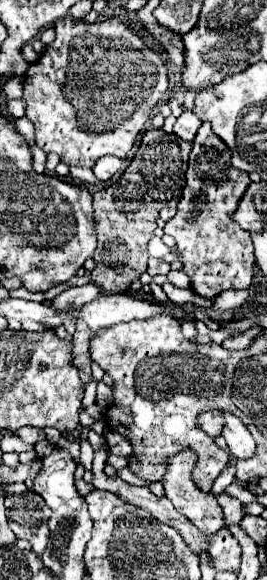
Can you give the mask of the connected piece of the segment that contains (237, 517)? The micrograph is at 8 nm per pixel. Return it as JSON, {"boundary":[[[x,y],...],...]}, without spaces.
{"boundary":[[[223,492],[217,497],[217,501],[223,507],[223,517],[225,517],[225,525],[233,525],[239,523],[245,517],[245,509],[243,503],[227,493]]]}

